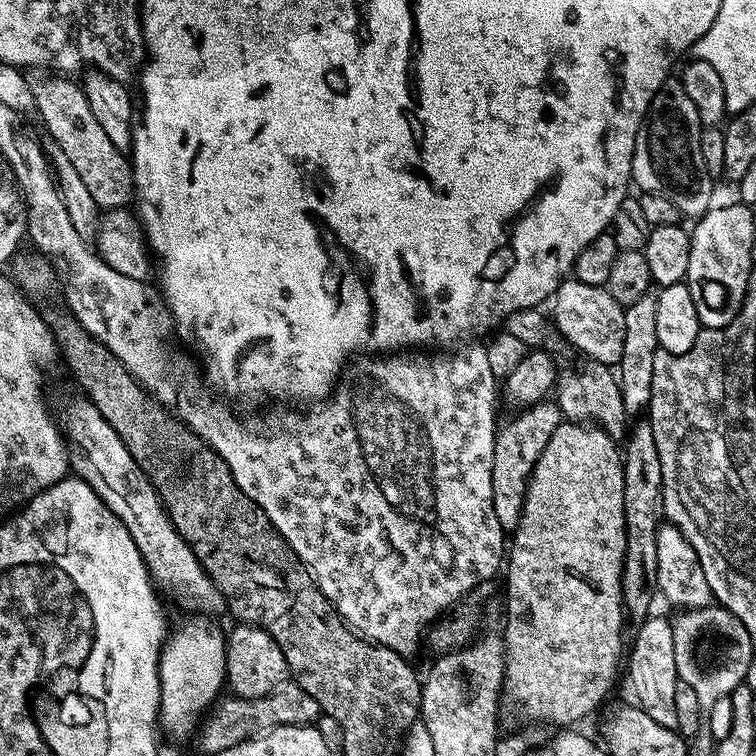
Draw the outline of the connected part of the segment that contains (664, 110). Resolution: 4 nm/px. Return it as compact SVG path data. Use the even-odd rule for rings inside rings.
M669 79L654 94L636 135L632 155L632 179L640 192L662 194L680 211L681 217L699 218L713 207L712 184L714 177L701 164L700 129L698 110L686 95L679 79Z

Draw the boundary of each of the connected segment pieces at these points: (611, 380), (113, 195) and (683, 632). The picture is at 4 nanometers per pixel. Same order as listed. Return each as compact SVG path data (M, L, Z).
M585 359L583 363L581 368L559 373L554 389L554 403L560 408L561 417L568 422L591 422L606 434L610 434L613 440L623 441L630 417L622 402L617 373L597 360Z
M48 74L45 80L31 81L33 94L36 96L35 111L40 114L40 120L44 123L44 128L48 131L48 136L57 145L55 146L59 152L66 154L66 158L70 158L70 166L75 167L75 171L82 178L83 183L94 202L100 210L111 210L114 208L128 208L134 200L134 189L132 186L132 165L129 157L118 150L110 142L109 136L106 135L98 121L94 118L93 111L87 101L83 87L79 83L76 84L75 79L65 78L60 74Z
M719 606L681 611L677 620L671 621L674 638L674 666L679 680L694 689L698 706L705 714L718 702L718 698L731 696L738 685L749 679L754 646L746 626L730 610Z

